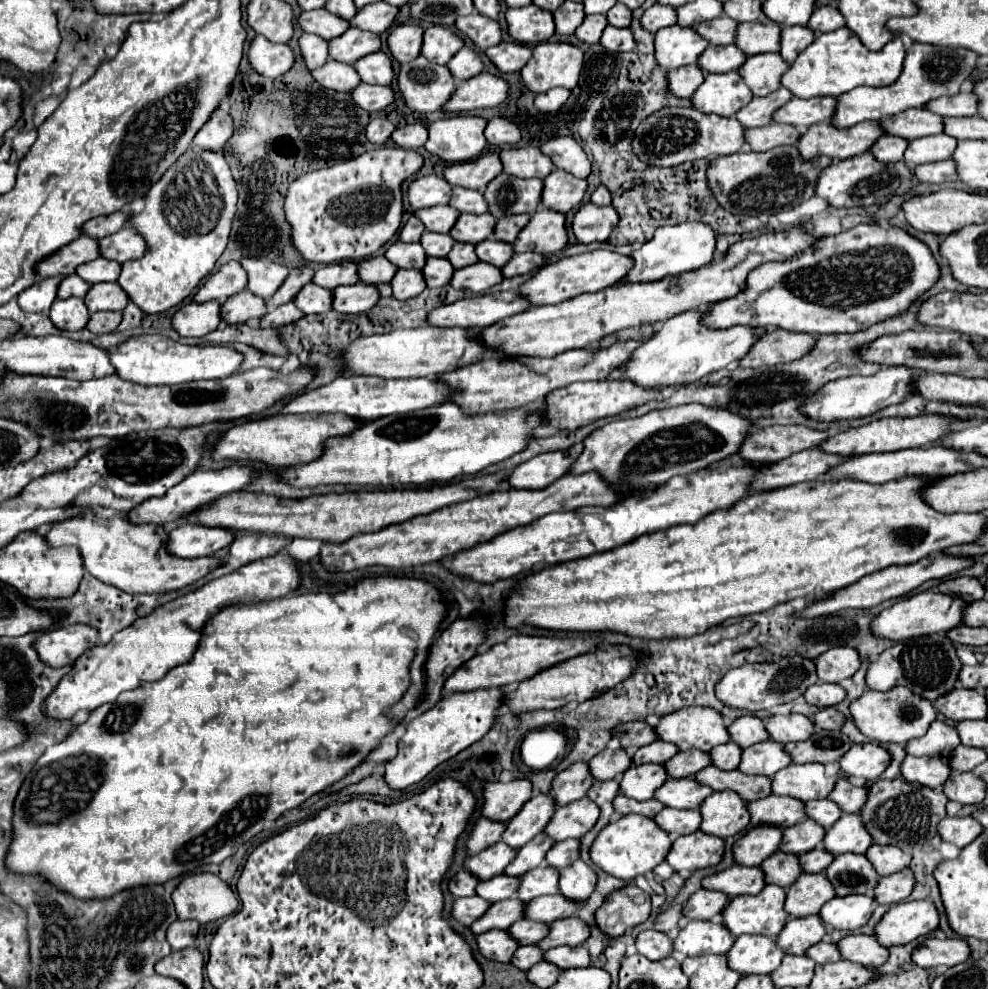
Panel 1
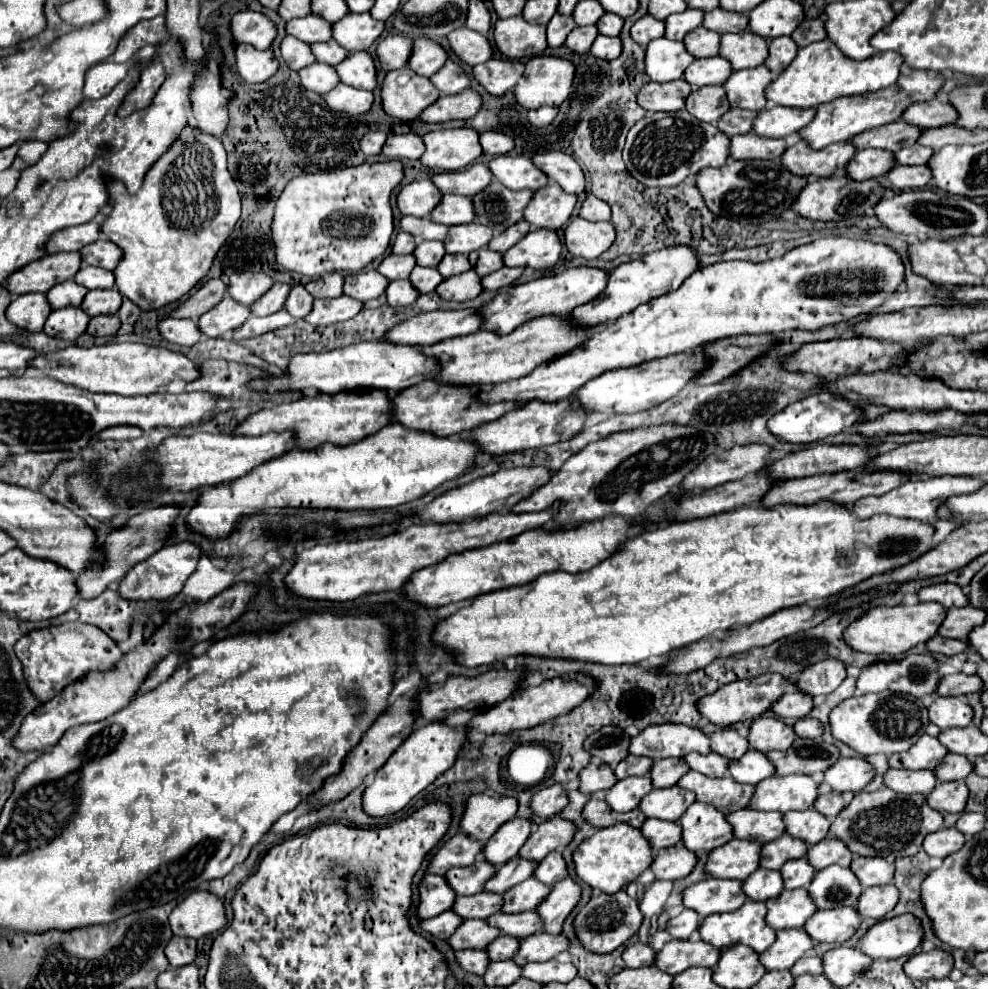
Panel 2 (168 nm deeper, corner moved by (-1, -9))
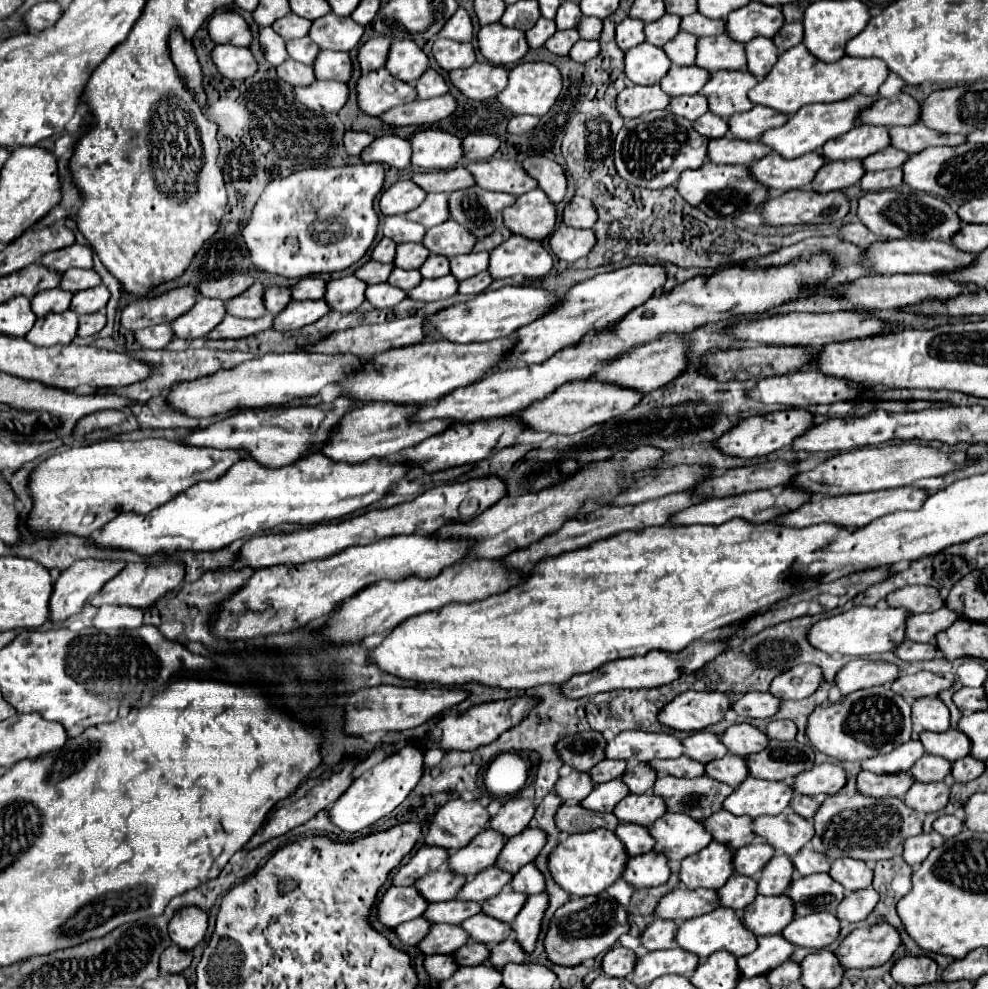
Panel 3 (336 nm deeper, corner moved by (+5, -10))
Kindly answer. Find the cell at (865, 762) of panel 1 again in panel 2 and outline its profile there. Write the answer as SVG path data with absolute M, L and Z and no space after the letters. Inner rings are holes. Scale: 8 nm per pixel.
M841 758L825 772L825 782L835 792L861 792L873 776L875 770L867 760Z

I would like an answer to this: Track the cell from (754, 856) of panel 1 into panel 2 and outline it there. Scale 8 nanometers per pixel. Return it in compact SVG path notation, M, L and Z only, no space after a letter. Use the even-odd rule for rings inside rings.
M733 838L727 844L709 852L705 872L711 878L745 880L759 868L759 850L759 842Z

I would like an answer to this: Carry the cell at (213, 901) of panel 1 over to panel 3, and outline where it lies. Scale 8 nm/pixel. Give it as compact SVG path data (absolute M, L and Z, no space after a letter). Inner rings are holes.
M183 907L175 911L169 921L169 937L175 945L185 951L191 951L203 937L209 927L209 913L199 907Z

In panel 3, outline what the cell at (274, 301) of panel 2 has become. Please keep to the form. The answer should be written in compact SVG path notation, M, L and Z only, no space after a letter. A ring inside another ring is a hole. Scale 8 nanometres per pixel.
M257 281L245 293L227 301L229 315L243 319L259 319L261 315L265 315L265 303L261 303L261 291L265 291L265 287Z

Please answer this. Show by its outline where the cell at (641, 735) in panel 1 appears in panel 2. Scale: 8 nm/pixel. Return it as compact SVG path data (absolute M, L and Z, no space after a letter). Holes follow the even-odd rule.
M605 726L591 736L585 738L583 748L601 762L609 764L611 768L619 764L623 758L627 758L627 740L629 734L619 726Z

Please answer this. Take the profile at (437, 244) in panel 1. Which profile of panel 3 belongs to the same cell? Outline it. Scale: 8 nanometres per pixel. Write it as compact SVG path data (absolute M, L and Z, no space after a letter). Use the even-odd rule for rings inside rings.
M399 243L397 255L395 255L395 267L419 269L427 257L429 257L429 251L423 243Z

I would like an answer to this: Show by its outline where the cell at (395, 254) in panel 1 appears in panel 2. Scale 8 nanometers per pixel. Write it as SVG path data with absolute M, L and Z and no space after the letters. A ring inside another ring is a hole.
M389 254L379 264L377 272L383 274L387 280L399 280L399 278L409 278L413 268L415 268L415 258L411 254L407 254L407 256Z

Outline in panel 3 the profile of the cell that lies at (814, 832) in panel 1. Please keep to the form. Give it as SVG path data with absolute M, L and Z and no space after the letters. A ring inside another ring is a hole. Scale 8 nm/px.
M751 843L747 847L741 847L733 855L735 871L741 875L755 877L761 873L761 867L765 867L765 863L769 863L773 853L775 853L773 847L769 847L767 843Z

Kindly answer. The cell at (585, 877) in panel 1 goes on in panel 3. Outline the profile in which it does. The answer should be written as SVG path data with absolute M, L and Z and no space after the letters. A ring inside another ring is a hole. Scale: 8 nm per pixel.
M547 891L539 893L539 895L529 895L525 907L519 911L519 915L513 921L513 931L515 931L515 939L519 941L519 945L525 949L527 957L533 953L539 931L541 931L541 923L545 917L545 911L549 907L549 895Z

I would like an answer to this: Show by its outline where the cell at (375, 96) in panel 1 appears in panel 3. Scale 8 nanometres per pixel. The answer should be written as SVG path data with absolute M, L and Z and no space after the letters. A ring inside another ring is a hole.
M315 81L309 87L295 87L295 97L313 111L337 113L349 99L349 87L337 81Z

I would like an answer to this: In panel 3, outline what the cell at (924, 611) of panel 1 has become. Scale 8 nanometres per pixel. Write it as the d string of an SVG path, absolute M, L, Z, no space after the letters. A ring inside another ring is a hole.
M853 607L847 613L833 615L827 619L817 621L809 631L809 641L829 653L829 655L845 655L845 657L859 657L859 655L873 655L873 653L887 653L895 651L901 641L905 641L905 619L909 617L907 611L901 609L877 609L877 607Z

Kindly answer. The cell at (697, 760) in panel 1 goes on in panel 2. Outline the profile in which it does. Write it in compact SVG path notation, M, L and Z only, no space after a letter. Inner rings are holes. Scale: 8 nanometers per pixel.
M665 758L659 762L653 762L649 776L653 788L669 788L675 786L677 780L687 772L687 764L681 758Z

